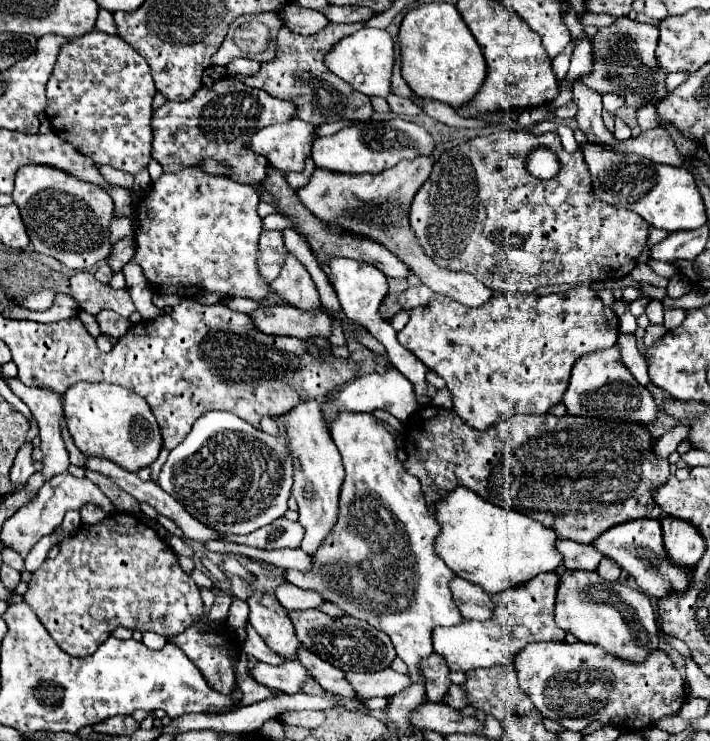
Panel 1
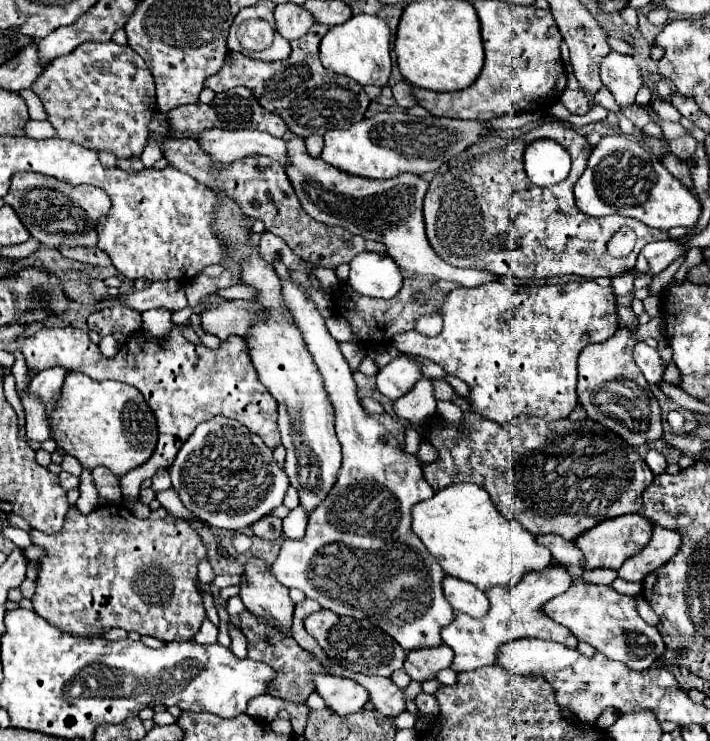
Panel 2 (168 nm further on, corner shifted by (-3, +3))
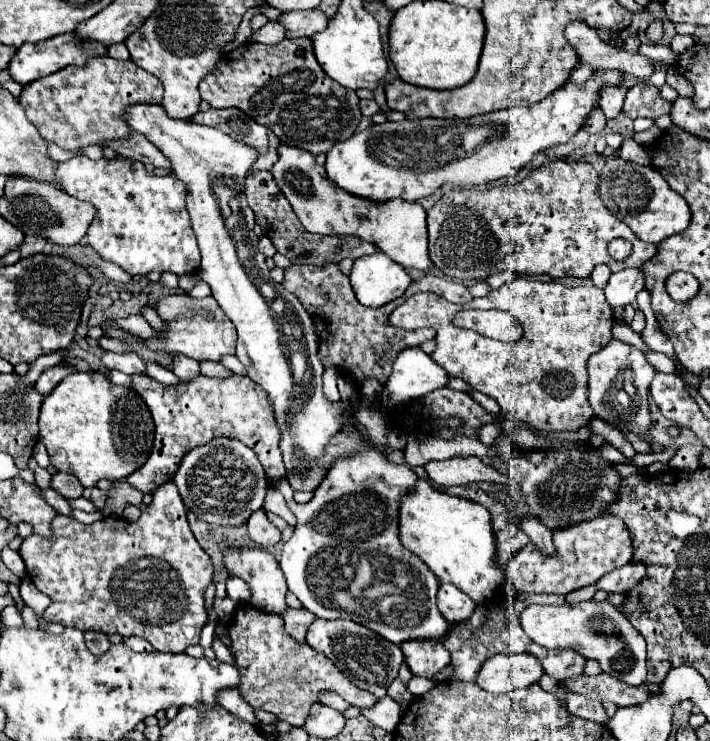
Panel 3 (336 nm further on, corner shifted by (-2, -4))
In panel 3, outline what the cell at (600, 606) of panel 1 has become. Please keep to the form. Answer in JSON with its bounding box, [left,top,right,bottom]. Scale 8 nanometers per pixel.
[521,602,647,684]

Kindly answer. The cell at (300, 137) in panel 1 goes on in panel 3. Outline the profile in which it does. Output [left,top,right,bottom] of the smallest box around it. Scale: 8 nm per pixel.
[127,104,351,492]

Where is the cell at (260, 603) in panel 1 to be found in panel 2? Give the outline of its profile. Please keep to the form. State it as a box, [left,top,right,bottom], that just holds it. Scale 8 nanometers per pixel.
[240,559,294,633]

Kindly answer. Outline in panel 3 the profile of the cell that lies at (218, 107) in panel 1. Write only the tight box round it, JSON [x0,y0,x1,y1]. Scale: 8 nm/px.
[191,108,279,170]

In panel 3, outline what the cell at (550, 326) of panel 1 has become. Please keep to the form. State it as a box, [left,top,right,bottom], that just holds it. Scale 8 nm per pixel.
[389,278,613,432]

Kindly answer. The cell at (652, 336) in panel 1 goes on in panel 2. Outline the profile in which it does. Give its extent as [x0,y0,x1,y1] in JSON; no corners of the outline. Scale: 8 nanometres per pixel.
[578,319,666,447]

